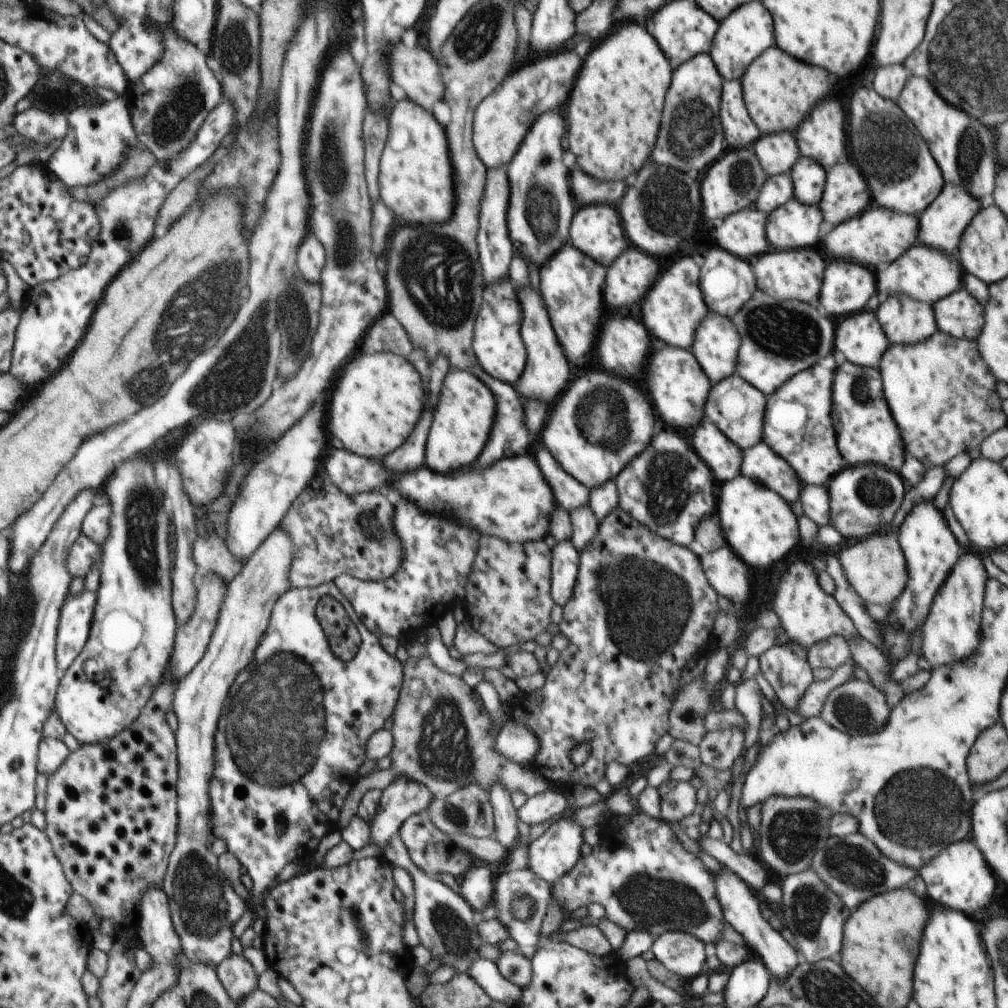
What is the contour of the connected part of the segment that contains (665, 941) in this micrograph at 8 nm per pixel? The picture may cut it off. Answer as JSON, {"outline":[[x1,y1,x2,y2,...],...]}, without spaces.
{"outline":[[671,931,653,941,651,951,666,970,682,979,692,979,704,972,706,967,705,943,689,933]]}

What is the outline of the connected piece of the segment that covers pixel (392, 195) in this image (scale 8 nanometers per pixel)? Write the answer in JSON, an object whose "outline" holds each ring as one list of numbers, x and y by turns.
{"outline":[[411,100,394,101,386,146,380,157,380,196,395,218,406,222,446,222,454,214,454,168,445,128]]}

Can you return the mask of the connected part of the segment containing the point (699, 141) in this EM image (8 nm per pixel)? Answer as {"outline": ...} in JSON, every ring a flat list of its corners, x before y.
{"outline":[[709,53,696,55,673,69,656,148,652,152,658,164,699,176,726,153,719,119,723,81]]}

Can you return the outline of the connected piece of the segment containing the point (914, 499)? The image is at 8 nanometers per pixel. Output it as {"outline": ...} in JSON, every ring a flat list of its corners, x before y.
{"outline":[[934,466,930,470,926,469,922,479,918,484,912,486,904,499,902,500,900,509,894,518,894,524,896,524,896,530,902,525,902,522,906,519,906,516,918,505,925,501,932,501,942,488,946,474,945,467]]}

